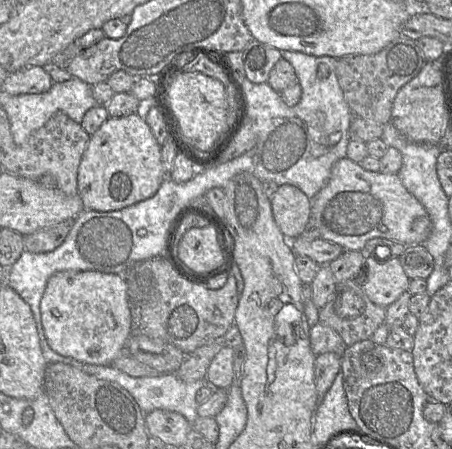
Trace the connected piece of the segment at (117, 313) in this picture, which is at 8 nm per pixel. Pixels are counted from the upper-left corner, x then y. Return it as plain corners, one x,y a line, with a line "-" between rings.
65,270
49,277
40,302
41,322
50,348
56,353
94,365
111,365
131,335
127,284
122,274

